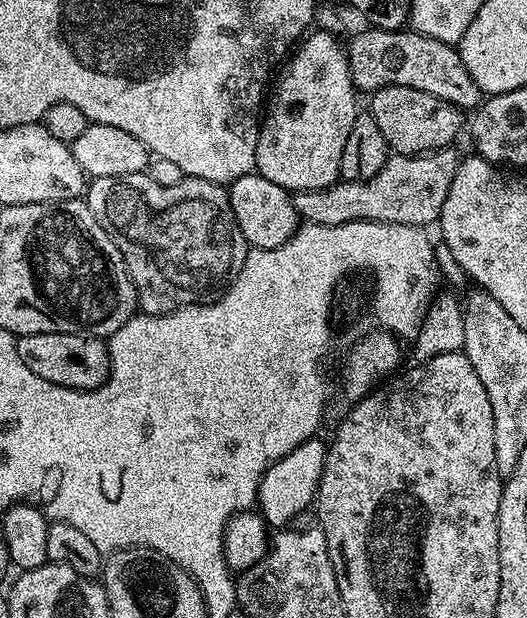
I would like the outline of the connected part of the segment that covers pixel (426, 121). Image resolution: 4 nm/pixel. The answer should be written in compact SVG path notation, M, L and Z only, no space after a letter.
M391 85L390 87L382 87L377 89L375 93L371 94L370 101L372 101L372 106L370 106L370 112L374 123L378 123L378 131L382 131L382 139L386 139L389 150L393 154L401 153L402 155L414 155L415 153L432 153L435 149L446 149L453 144L452 140L460 133L460 128L465 128L466 117L465 114L456 105L451 105L446 103L446 99L438 99L438 95L430 95L426 91L414 91L414 87L402 87L401 85Z

